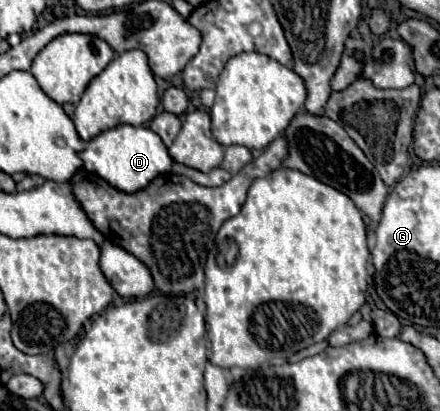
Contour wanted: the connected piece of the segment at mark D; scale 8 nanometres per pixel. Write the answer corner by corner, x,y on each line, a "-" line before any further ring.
120,124
116,128
104,130
88,140
86,148
80,152
80,158
84,168
96,172
100,178
108,180
108,184
120,188
122,192
138,192
140,188
146,188
156,176
170,172
172,168
172,158
160,136
156,136
156,132
146,126
130,124

